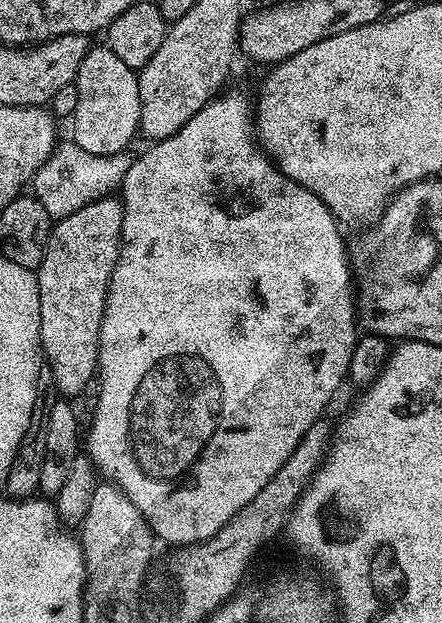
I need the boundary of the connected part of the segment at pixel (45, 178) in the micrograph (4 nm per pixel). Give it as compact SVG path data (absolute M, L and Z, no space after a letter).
M60 142L32 179L33 193L51 218L58 221L97 199L112 196L122 186L132 161L132 154L127 151L109 156L93 155L79 148L75 142Z

